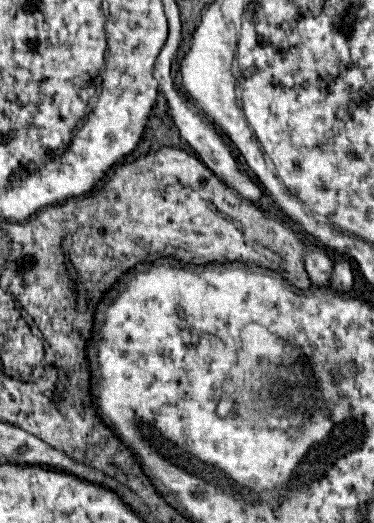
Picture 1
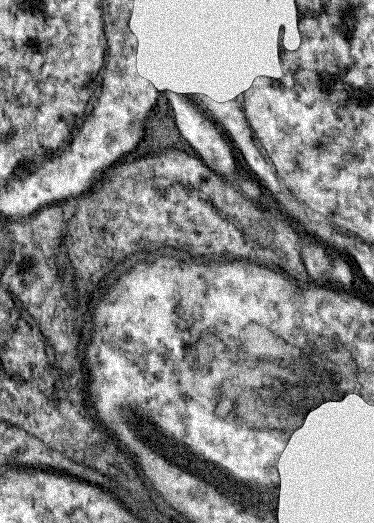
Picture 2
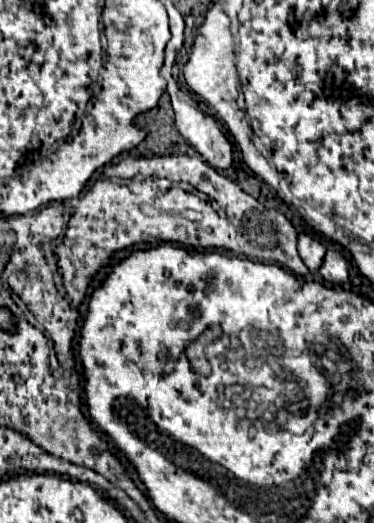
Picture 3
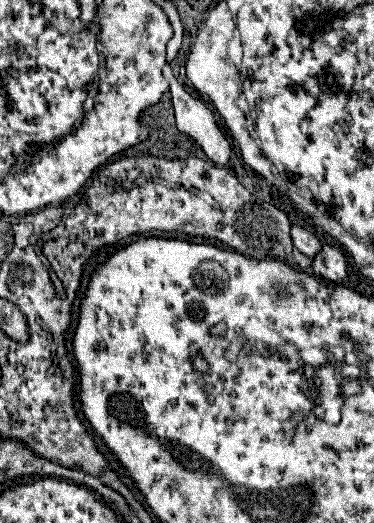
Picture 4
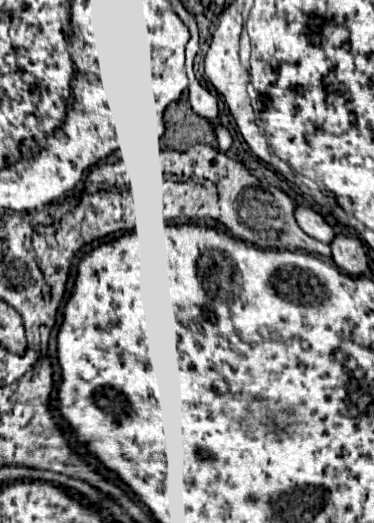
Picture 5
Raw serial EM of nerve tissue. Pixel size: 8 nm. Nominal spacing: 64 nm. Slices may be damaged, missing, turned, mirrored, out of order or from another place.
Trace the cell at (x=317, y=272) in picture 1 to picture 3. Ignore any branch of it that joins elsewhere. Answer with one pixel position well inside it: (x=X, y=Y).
(x=312, y=252)

